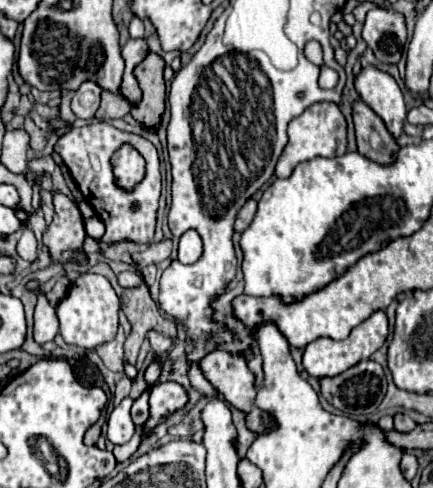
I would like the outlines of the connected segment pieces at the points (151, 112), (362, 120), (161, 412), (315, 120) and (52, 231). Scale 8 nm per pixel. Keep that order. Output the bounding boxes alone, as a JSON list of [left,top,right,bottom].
[[132,54,164,128],[354,100,398,166],[142,382,188,440],[276,102,346,178],[42,192,88,264]]

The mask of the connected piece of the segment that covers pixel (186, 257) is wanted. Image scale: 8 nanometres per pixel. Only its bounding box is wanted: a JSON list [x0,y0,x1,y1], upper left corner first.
[178,230,202,264]

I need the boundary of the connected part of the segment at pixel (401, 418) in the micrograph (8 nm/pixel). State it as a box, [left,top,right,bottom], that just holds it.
[394,414,416,432]

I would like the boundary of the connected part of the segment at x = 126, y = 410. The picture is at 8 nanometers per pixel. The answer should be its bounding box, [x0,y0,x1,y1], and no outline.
[108,398,136,444]

